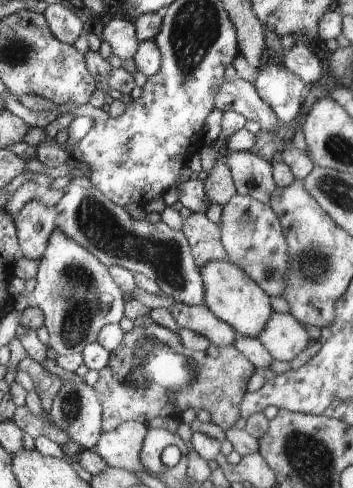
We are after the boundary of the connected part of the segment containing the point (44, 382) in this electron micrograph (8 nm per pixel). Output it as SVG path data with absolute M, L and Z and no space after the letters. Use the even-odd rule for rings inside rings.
M30 356L19 361L16 369L26 371L33 379L36 393L40 396L41 406L43 407L45 415L47 415L52 407L56 394L61 390L61 387L66 381L60 379L56 375L50 374L37 361L34 361Z

